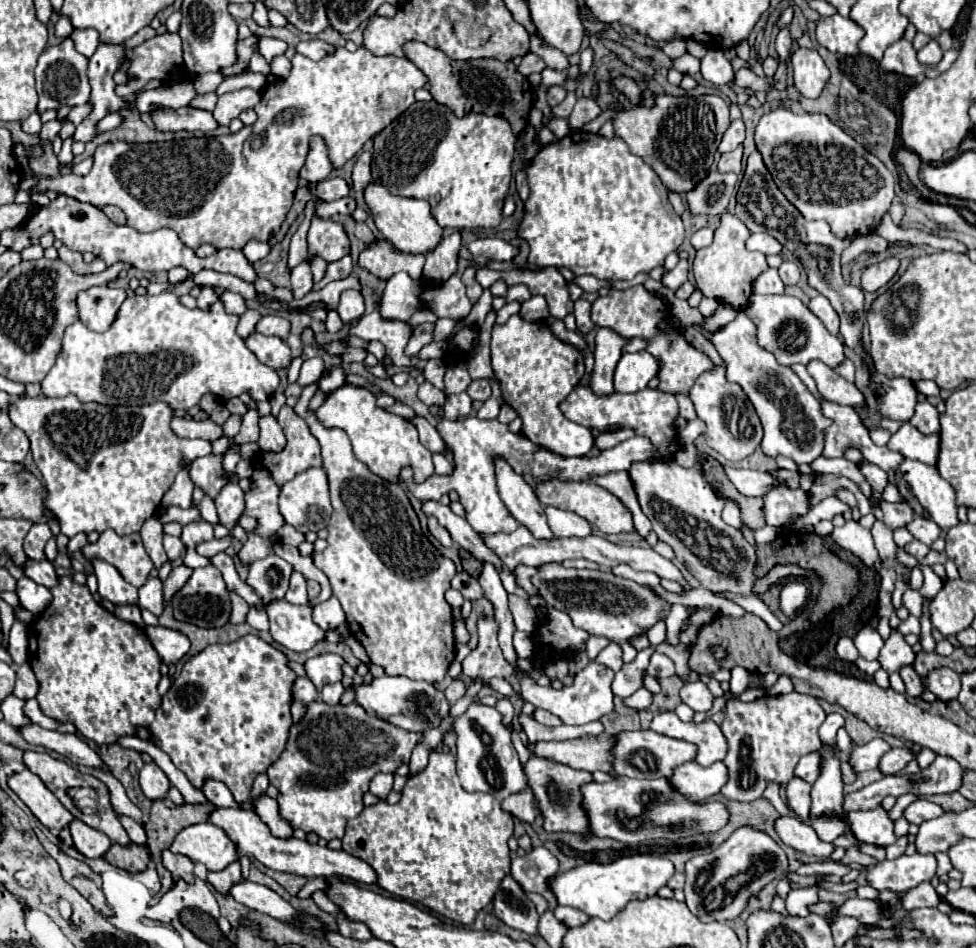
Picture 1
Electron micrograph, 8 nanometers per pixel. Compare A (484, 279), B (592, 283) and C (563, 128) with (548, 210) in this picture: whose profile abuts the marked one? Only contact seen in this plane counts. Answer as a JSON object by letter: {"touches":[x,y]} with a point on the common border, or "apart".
{"A":{"touches":[528,246]},"B":{"touches":[594,276]},"C":{"touches":[564,136]}}

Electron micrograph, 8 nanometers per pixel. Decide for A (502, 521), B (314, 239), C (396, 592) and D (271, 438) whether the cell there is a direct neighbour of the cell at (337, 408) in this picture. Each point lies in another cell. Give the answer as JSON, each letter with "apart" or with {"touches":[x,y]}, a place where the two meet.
{"A":{"touches":[413,473]},"B":"apart","C":{"touches":[352,449]},"D":"apart"}

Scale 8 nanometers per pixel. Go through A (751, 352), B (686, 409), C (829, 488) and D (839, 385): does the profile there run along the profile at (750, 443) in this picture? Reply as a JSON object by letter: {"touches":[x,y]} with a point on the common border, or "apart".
{"A":{"touches":[749,400]},"B":{"touches":[693,404]},"C":"apart","D":"apart"}

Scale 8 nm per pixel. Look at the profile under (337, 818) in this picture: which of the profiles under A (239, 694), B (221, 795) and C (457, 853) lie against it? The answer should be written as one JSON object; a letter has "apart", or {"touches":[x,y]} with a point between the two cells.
{"A":{"touches":[283,749]},"B":"apart","C":{"touches":[349,820]}}

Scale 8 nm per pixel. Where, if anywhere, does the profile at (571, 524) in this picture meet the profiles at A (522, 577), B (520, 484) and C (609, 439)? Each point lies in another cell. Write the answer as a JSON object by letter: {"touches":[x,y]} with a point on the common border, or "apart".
{"A":"apart","B":{"touches":[547,522]},"C":"apart"}

